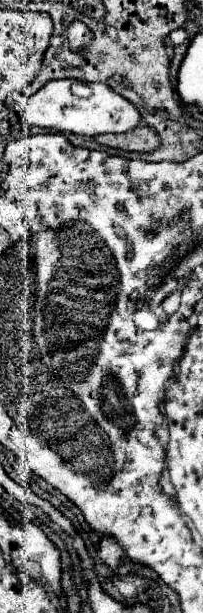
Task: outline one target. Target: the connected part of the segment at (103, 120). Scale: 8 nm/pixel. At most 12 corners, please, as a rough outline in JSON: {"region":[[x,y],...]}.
{"region":[[49,81],[23,107],[27,125],[85,137],[127,133],[141,113],[103,83],[87,99]]}

